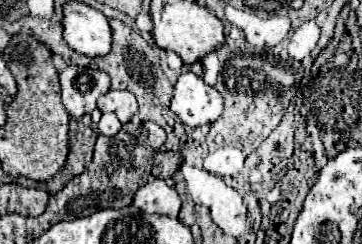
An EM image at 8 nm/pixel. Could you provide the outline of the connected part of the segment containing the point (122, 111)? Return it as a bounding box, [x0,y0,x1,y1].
[98,90,138,122]

